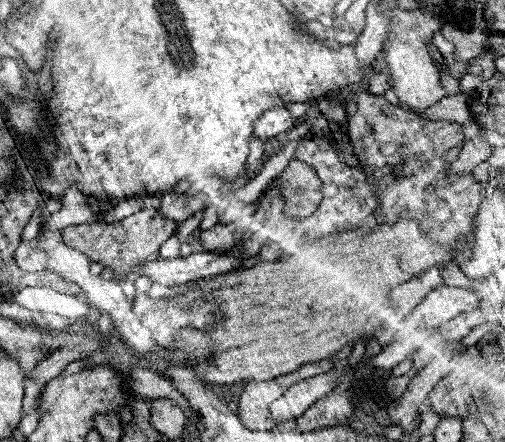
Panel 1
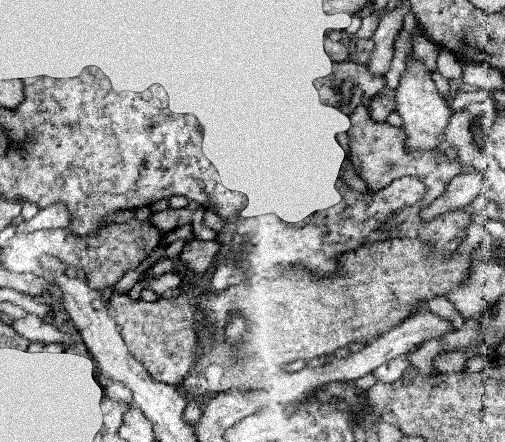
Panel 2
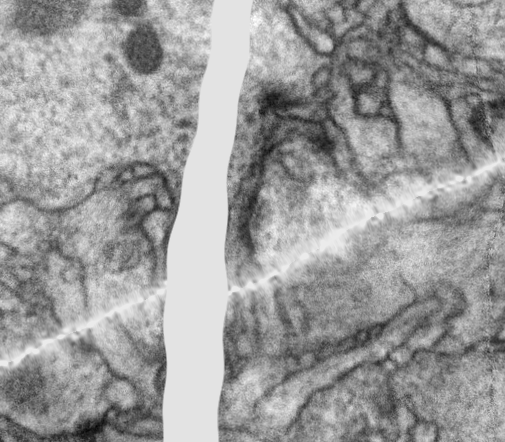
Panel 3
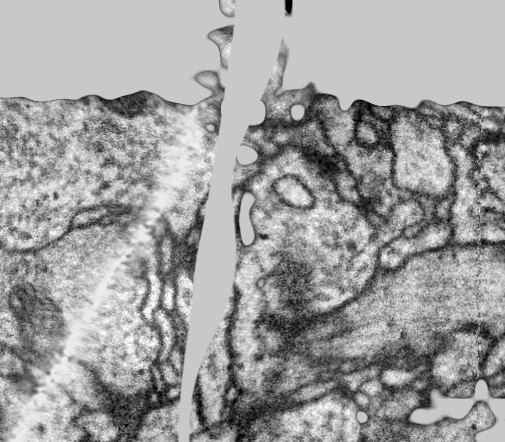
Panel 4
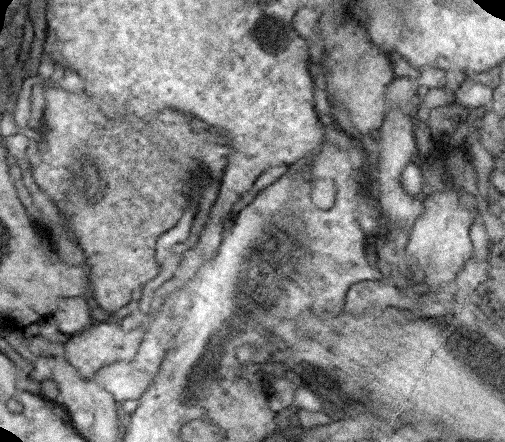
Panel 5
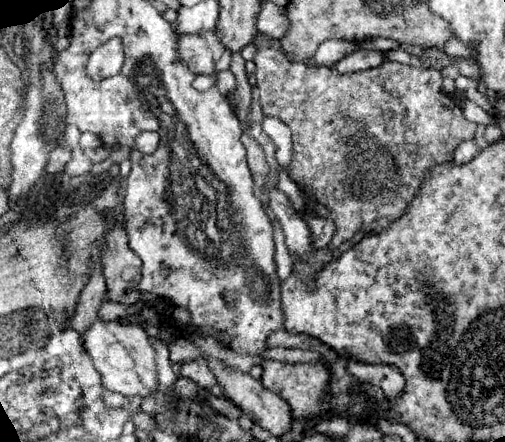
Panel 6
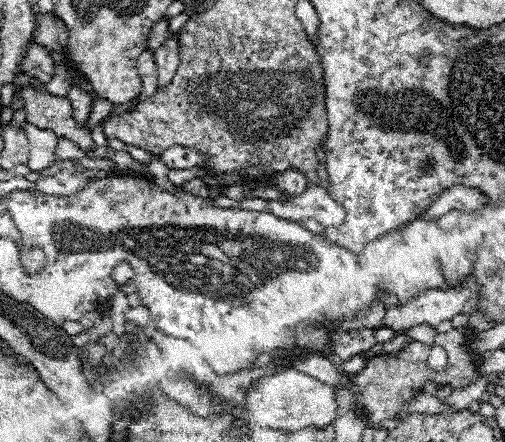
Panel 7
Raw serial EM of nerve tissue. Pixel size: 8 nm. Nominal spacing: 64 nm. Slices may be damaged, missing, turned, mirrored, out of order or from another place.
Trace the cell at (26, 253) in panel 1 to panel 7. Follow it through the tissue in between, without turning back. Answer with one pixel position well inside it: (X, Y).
(248, 90)

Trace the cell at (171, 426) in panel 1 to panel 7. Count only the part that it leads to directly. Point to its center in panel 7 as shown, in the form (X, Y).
(81, 102)

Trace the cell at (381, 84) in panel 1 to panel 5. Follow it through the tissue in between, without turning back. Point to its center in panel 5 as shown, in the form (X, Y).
(412, 182)

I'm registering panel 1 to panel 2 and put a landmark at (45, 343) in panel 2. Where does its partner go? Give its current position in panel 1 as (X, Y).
(74, 339)

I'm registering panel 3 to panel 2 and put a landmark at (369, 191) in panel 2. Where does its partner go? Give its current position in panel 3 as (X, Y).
(363, 184)

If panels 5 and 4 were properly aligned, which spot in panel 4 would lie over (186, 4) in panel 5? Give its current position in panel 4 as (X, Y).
(29, 113)

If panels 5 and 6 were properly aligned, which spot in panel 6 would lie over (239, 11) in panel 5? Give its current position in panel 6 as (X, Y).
(433, 328)

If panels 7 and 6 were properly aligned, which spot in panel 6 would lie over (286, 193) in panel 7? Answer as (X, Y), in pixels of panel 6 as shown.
(301, 239)

